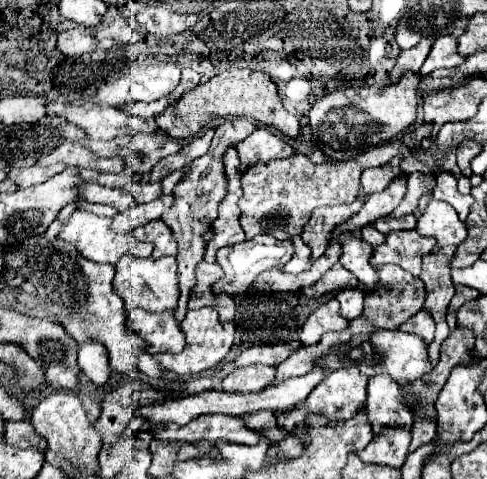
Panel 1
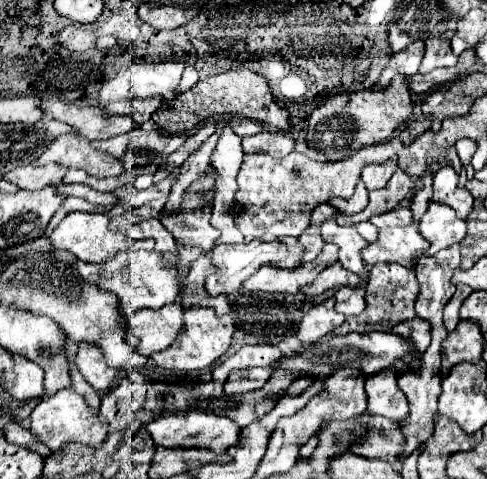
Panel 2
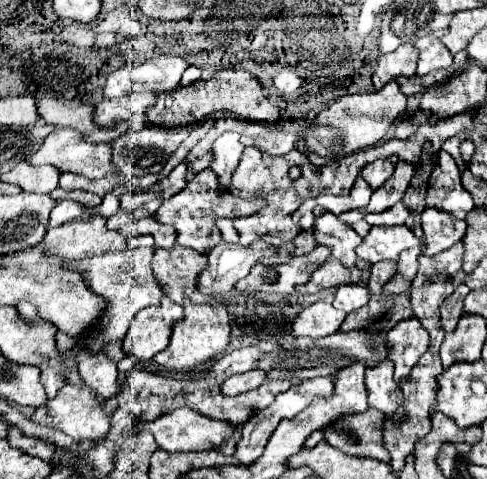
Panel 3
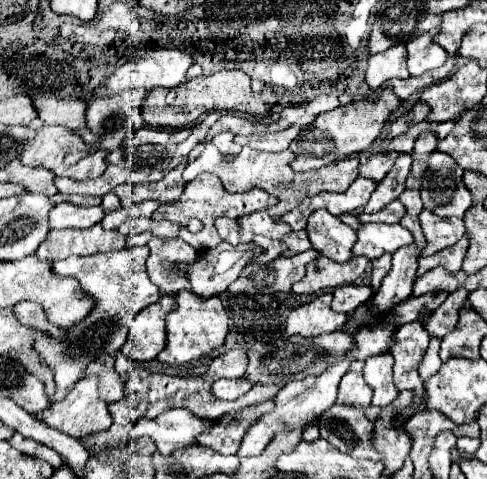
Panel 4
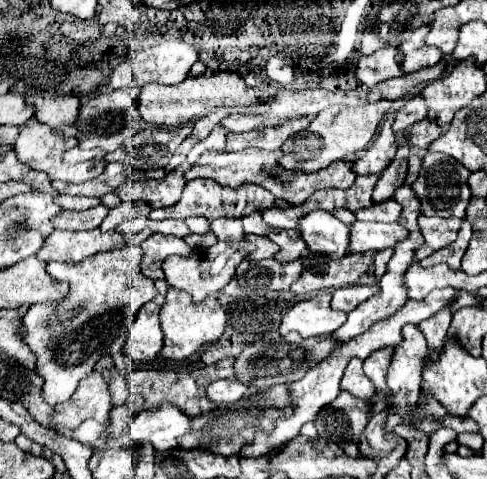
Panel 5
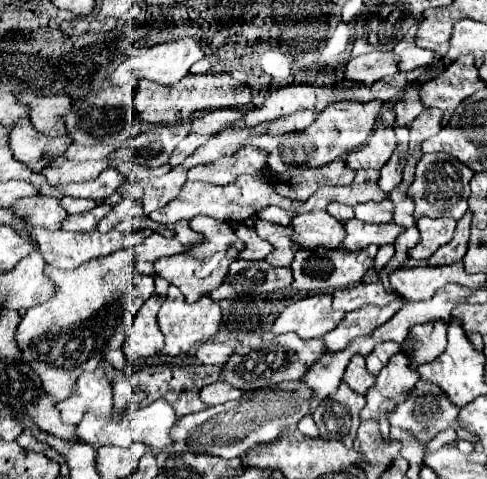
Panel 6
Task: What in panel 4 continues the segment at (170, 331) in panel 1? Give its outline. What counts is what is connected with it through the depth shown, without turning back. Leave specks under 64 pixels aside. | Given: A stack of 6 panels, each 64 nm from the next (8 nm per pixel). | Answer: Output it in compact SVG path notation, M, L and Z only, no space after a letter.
M164 294L160 302L136 314L136 320L132 320L132 328L128 332L128 342L132 344L128 356L132 360L152 360L166 346L166 316L172 308L176 308L174 298Z

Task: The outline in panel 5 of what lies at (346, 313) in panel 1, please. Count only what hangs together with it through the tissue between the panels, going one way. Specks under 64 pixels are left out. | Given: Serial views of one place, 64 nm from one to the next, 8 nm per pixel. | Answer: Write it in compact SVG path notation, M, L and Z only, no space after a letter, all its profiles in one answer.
M378 284L338 288L338 290L334 292L334 296L332 296L332 308L334 308L334 310L342 310L342 312L350 312L350 310L354 310L358 304L362 304L364 300L368 300L370 296L376 296L376 292L380 292Z

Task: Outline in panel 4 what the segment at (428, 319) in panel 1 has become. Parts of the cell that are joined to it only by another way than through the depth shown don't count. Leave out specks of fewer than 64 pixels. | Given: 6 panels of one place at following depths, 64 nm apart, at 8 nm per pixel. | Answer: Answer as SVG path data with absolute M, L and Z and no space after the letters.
M414 320L414 322L402 324L402 326L396 328L396 332L394 332L394 346L390 346L386 350L396 360L394 362L394 384L396 384L396 388L398 390L414 390L414 398L418 398L418 404L420 404L420 396L422 396L424 384L422 384L416 368L418 368L418 364L420 364L420 360L422 360L422 356L424 356L424 352L428 348L428 340L430 340L430 336L424 330L424 326L418 320Z

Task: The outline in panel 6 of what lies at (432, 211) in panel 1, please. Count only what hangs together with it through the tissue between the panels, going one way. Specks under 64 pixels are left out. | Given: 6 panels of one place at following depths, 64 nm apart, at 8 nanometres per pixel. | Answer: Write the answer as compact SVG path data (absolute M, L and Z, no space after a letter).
M420 218L416 222L422 238L420 238L420 244L416 244L412 250L410 250L410 258L414 260L426 260L430 258L440 246L448 244L454 236L454 228L456 228L456 220L452 218L438 218L438 220L432 220L432 218Z

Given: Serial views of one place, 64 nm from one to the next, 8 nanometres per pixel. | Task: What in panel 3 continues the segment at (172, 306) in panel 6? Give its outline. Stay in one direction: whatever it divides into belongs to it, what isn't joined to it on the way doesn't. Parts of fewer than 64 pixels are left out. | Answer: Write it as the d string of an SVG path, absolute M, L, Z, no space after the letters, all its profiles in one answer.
M188 298L184 300L184 320L174 326L170 344L166 350L154 356L154 362L164 366L170 372L188 370L196 364L202 364L220 352L226 350L230 342L230 318L226 312L226 306L210 306L210 304L192 304Z

